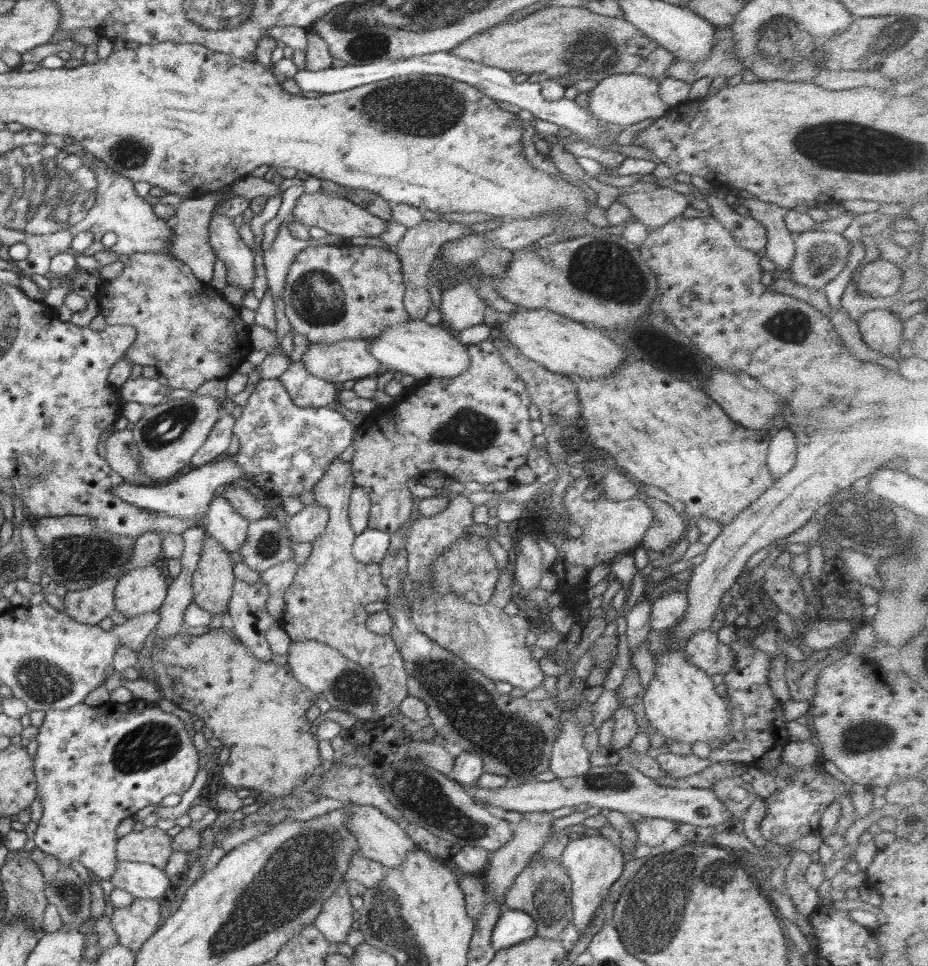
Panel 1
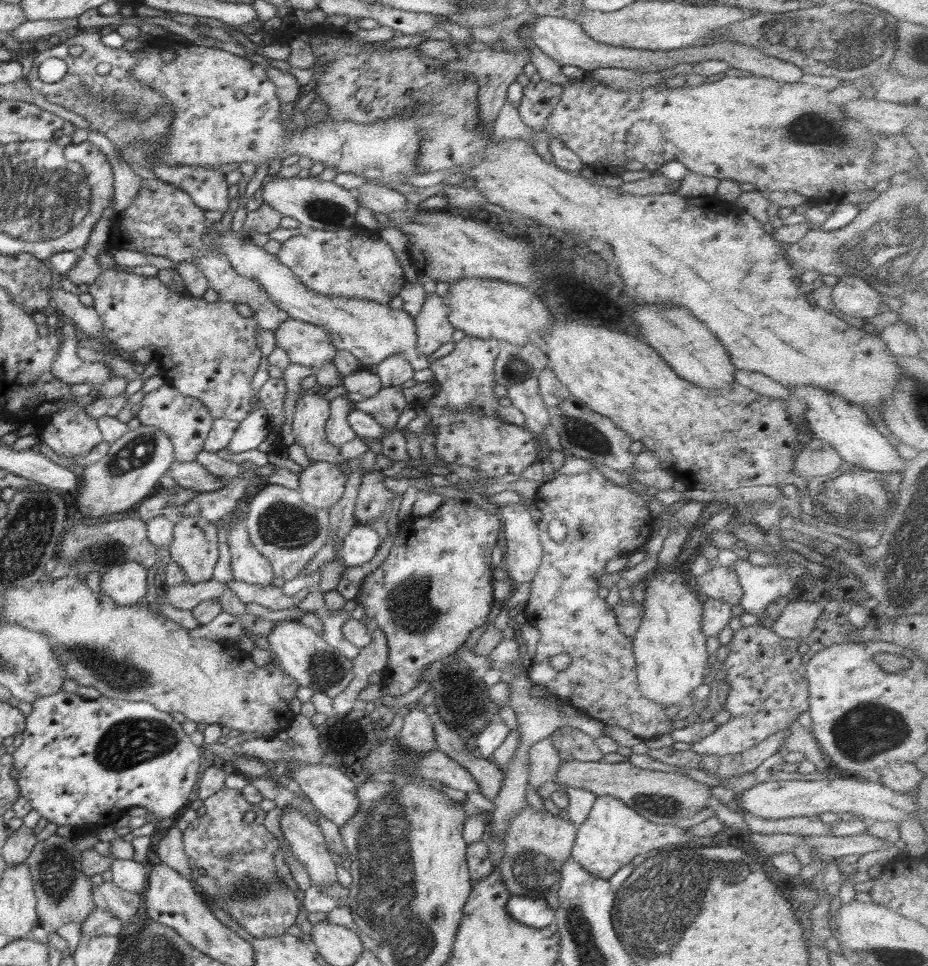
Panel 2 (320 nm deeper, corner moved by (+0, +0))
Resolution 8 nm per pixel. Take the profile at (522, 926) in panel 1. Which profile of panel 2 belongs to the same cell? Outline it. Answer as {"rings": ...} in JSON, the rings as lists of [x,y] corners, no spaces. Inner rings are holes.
{"rings":[[[512,895],[506,910],[514,920],[534,928],[548,927],[555,920],[555,911],[544,899]]]}

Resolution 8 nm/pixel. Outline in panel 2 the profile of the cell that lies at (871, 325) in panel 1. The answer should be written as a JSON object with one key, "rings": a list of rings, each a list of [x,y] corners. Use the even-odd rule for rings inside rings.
{"rings":[[[842,276],[832,289],[833,303],[837,310],[852,318],[872,318],[880,314],[880,293],[868,281],[856,276]]]}

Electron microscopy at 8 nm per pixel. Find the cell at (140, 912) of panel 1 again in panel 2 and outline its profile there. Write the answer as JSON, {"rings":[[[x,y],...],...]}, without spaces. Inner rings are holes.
{"rings":[[[104,881],[92,888],[93,901],[97,907],[109,910],[121,920],[122,930],[130,922],[130,918],[142,906],[142,894],[124,890],[116,886],[113,881]]]}

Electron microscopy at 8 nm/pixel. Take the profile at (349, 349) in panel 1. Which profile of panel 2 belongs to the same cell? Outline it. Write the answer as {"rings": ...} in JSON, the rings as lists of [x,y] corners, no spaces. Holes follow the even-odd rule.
{"rings":[[[288,319],[276,327],[275,334],[278,348],[288,353],[292,363],[317,370],[332,363],[336,348],[328,333],[315,324],[298,319]]]}

